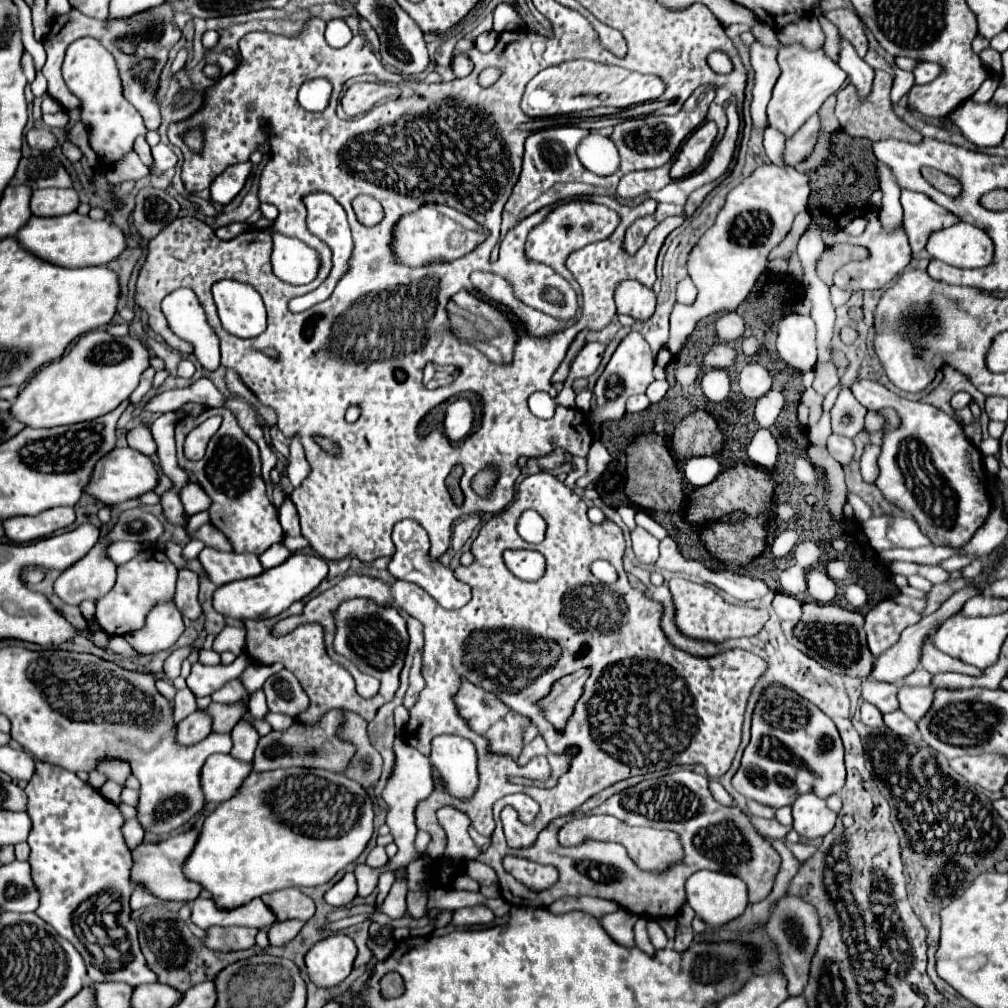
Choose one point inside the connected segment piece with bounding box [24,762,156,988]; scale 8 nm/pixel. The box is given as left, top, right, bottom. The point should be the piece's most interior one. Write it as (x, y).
(76, 848)

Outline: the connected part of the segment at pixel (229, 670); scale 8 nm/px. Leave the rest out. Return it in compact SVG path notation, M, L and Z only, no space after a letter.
M240 654L232 664L228 666L204 666L200 662L192 664L192 672L186 678L188 688L194 692L194 696L210 696L218 688L222 688L226 682L238 678L242 670L250 664L250 658L246 654Z

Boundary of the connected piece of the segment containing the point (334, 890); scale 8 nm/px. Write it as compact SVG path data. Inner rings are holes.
M346 872L324 896L324 900L334 906L334 908L340 908L340 906L346 906L350 904L352 900L356 898L356 878L352 872Z

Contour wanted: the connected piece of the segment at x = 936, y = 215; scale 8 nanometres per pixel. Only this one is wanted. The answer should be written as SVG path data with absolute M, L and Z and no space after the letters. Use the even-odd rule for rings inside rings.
M902 190L900 198L904 206L904 232L910 240L912 252L920 252L926 246L930 232L952 226L958 222L954 214L932 202L926 194L914 190Z

